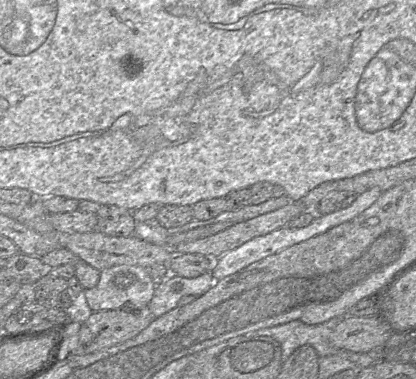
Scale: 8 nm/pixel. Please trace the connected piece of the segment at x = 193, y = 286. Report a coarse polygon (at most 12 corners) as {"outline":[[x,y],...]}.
{"outline":[[211,272],[195,278],[170,274],[148,304],[155,319],[182,297],[200,297],[214,282]]}

